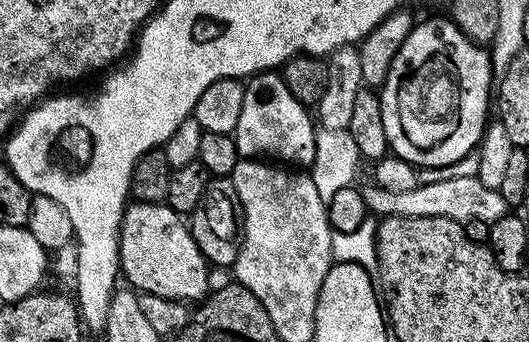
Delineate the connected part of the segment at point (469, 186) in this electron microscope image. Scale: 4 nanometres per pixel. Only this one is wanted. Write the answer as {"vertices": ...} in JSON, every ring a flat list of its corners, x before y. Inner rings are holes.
{"vertices":[[459,175,458,178,435,180,432,183,419,183,414,190,390,191,370,184,363,189,363,201,371,215,378,218,398,217,446,217,464,223,470,220,492,223,507,215,508,207,498,189,483,186,476,176]]}

